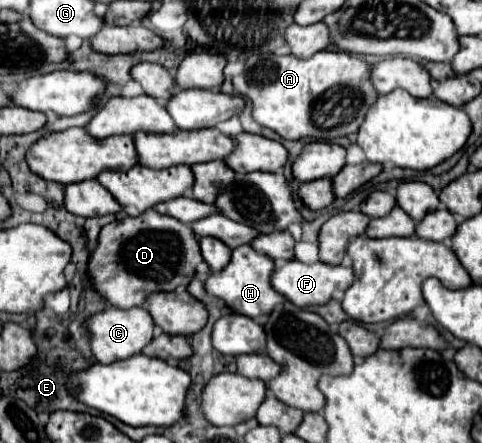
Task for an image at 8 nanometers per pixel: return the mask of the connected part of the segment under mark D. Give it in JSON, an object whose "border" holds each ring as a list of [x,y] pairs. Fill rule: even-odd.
{"border":[[[149,208],[137,218],[111,222],[101,230],[99,246],[91,254],[89,274],[95,288],[115,308],[143,306],[153,292],[173,292],[187,288],[195,276],[197,264],[203,262],[199,238],[195,232],[169,216]]]}

